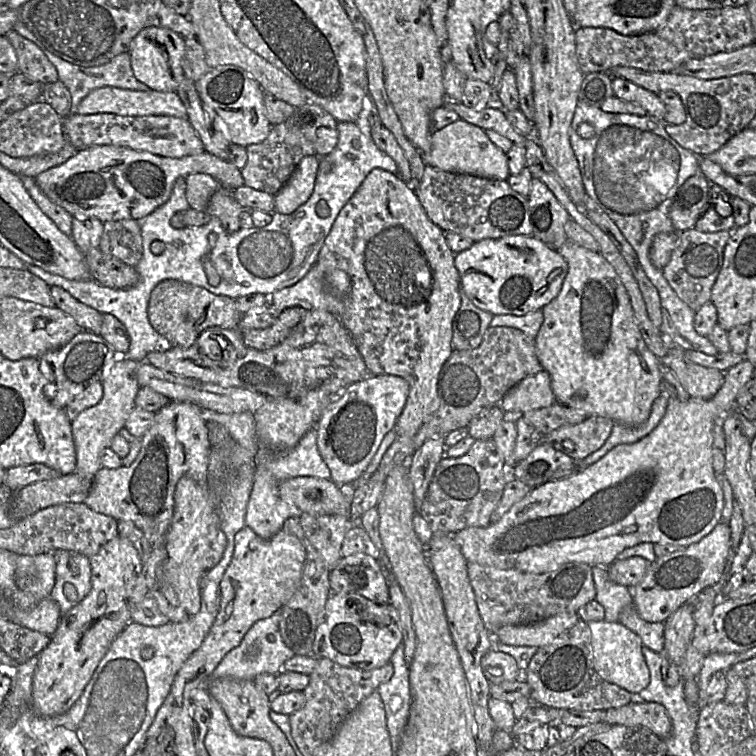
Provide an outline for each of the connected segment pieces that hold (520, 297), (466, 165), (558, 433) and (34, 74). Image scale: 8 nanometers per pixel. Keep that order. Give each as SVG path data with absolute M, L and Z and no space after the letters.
M508 235L501 238L487 238L476 241L473 245L459 253L455 254L454 258L455 266L458 270L460 277L460 295L461 290L464 294L471 300L471 302L478 308L490 312L491 314L503 314L503 315L515 315L522 316L529 312L536 310L541 310L544 306L550 303L557 295L560 293L563 281L567 275L568 264L562 255L558 251L542 240L537 239L534 236L524 236L524 235Z
M462 119L433 131L431 149L423 157L427 165L446 172L496 180L507 180L510 176L506 153L491 142L485 130Z
M590 415L579 424L563 426L543 435L542 443L551 445L575 462L581 462L602 447L613 425L609 418Z
M14 29L7 32L5 36L15 49L18 73L41 84L54 83L59 80L57 69L39 46L21 36Z

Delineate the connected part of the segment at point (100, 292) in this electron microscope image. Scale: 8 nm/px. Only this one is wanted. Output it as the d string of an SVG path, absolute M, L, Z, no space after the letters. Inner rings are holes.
M338 122L337 131L338 143L336 147L329 154L320 157L319 169L310 198L291 214L273 212L271 222L264 227L241 228L234 233L227 233L220 220L217 217L211 217L205 225L174 228L170 224L171 216L176 212L186 211L190 208L185 196L185 181L183 178L178 178L174 183L169 200L149 215L138 220L142 235L143 253L140 261L134 267L139 275L138 282L130 288L109 288L92 278L69 280L33 265L29 265L27 270L44 280L50 287L60 286L81 303L102 314L108 313L115 316L124 325L129 336L129 349L121 357L127 357L138 362L145 361L146 356L151 351L166 350L170 347L167 341L153 328L148 318L150 294L159 282L166 279L176 279L204 288L213 294L231 297L234 300L240 296L253 293L270 296L277 290L292 286L301 280L316 263L323 243L340 210L353 196L369 172L374 168L380 168L391 173L397 173L397 164L377 147L368 134L368 128L354 122ZM156 240L165 244L163 252L159 255L155 255L150 249L152 242Z

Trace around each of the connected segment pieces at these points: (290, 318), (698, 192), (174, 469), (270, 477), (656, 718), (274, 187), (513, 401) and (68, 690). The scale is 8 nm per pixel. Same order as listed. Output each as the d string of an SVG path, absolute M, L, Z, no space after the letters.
M300 306L284 309L271 326L243 331L244 344L257 350L266 350L278 345L288 337L305 312Z
M702 173L689 177L670 206L669 216L677 232L695 228L709 197L711 183Z
M170 401L167 405L165 405L155 413L154 421L147 429L145 434L140 438L141 449L136 459L133 461L133 463L130 466L121 466L115 469L101 467L98 470L98 472L94 475L91 490L83 503L86 504L95 512L110 516L116 519L117 521L132 521L144 533L146 539L152 546L152 549L159 548L160 544L162 543L163 537L168 532L170 524L172 522L174 512L174 491L176 489L177 482L184 475L189 475L199 484L207 485L208 466L209 461L211 460L211 451L212 451L209 436L210 432L206 420L204 419L204 411L200 406L192 402Z
M316 427L309 430L300 442L289 450L276 450L259 442L252 491L246 509L245 524L263 539L270 539L282 530L284 522L290 517L300 517L303 513L294 503L284 500L279 493L279 482L301 476L332 480L331 473L317 446Z
M638 696L624 706L606 710L603 722L611 726L643 726L660 739L666 739L672 733L672 723L666 708L659 703L644 702Z
M284 122L272 126L268 137L263 142L245 148L247 162L240 170L244 185L272 196L281 190L305 156L317 154L313 144L299 130L287 126Z
M542 369L514 385L498 405L504 412L526 413L551 406L556 402L550 375Z
M114 537L90 557L91 591L69 612L63 614L48 646L39 654L32 683L31 708L42 717L64 714L79 699L99 662L108 652L118 634L131 621L134 607L150 596L137 549L126 538Z

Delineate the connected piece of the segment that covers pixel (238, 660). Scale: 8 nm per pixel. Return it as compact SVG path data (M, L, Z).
M281 608L270 617L258 620L244 635L241 643L229 651L220 661L212 673L213 678L230 677L239 680L250 680L262 673L277 675L283 669L283 664L294 656L293 651L284 643L280 630L279 620Z

